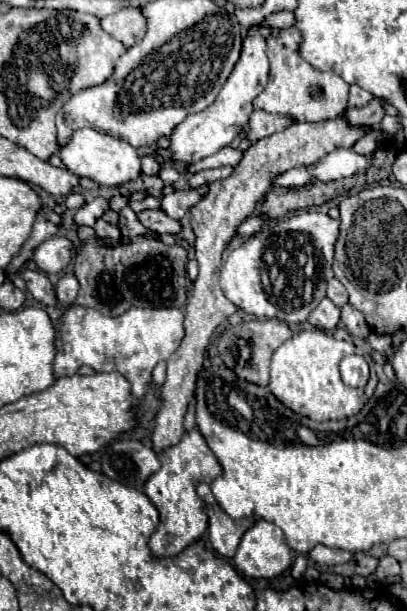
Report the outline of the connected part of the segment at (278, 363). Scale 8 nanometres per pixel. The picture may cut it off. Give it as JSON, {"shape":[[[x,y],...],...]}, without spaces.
{"shape":[[[304,330],[286,340],[272,356],[270,364],[270,390],[272,394],[290,410],[310,420],[346,420],[360,412],[370,400],[372,386],[368,396],[364,388],[350,388],[340,380],[338,364],[344,354],[354,354],[356,346],[346,340],[336,340],[324,330]]]}

